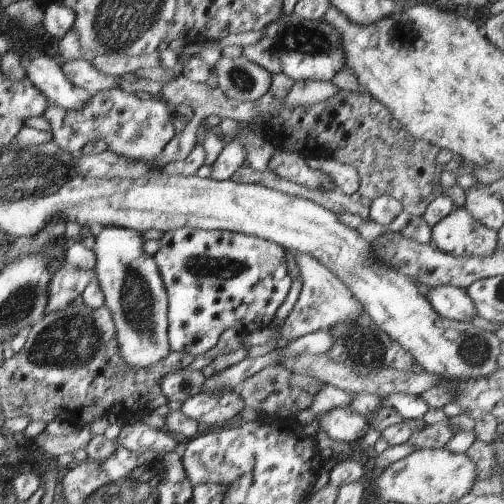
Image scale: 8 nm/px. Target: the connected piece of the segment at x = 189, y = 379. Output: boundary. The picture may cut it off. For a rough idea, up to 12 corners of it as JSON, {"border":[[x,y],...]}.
{"border":[[177,369],[163,375],[168,402],[185,402],[201,391],[205,375]]}

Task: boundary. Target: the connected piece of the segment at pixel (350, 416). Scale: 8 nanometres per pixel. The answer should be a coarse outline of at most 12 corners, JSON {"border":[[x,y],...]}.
{"border":[[349,408],[319,416],[319,430],[337,442],[357,442],[370,426]]}

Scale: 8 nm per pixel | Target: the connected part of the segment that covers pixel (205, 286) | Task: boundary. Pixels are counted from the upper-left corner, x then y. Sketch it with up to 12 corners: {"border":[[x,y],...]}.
{"border":[[185,226],[152,257],[169,350],[202,356],[226,328],[268,327],[284,249]]}

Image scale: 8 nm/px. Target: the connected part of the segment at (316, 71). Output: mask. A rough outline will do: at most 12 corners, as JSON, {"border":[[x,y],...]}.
{"border":[[280,15],[241,56],[294,82],[345,68],[324,20]]}

